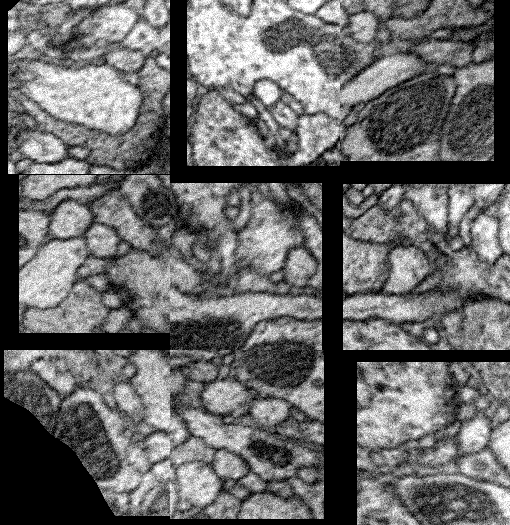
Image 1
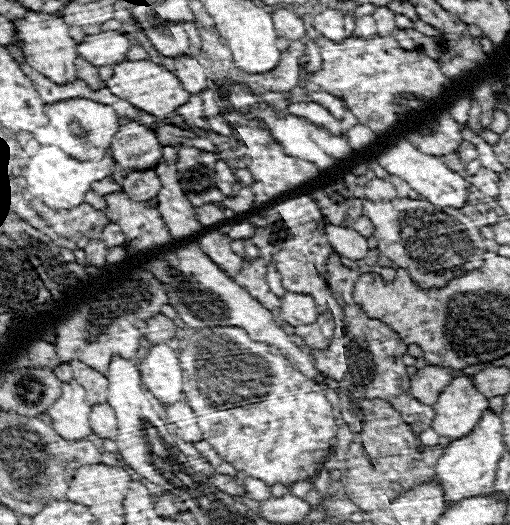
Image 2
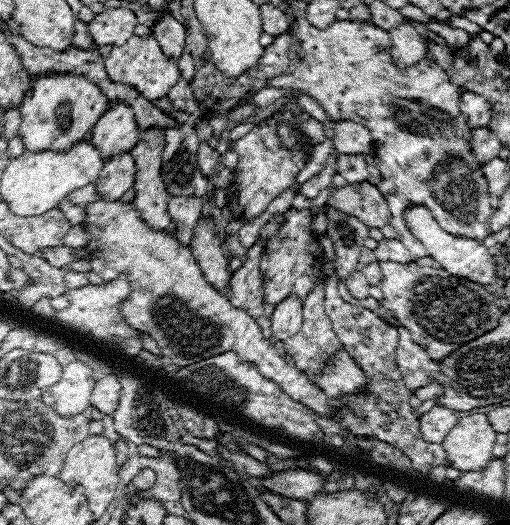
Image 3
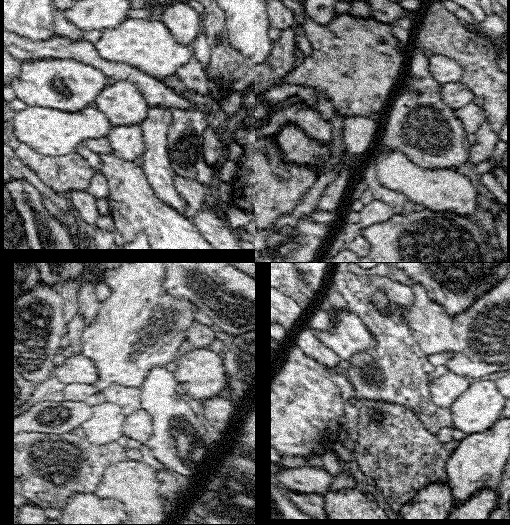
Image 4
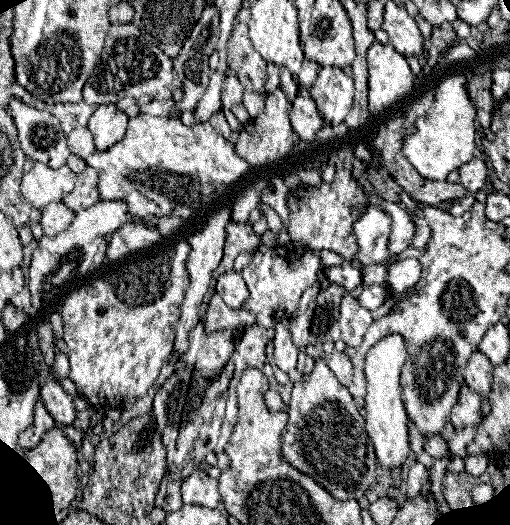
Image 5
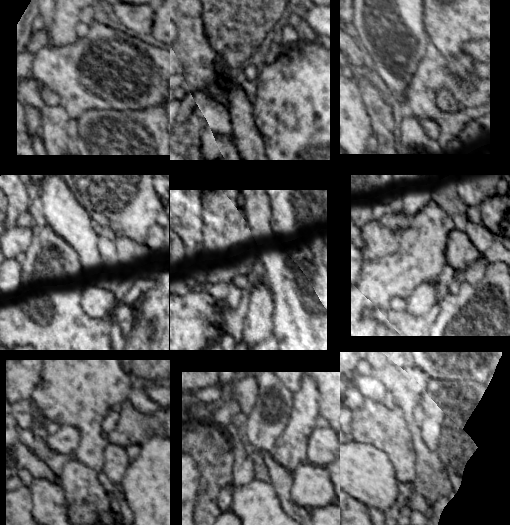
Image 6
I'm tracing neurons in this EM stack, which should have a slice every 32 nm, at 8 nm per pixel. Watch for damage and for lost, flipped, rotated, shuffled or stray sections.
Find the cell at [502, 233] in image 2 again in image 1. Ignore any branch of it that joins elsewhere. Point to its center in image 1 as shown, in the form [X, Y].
[441, 52]

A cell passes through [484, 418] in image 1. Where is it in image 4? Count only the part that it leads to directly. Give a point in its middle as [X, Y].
[311, 478]

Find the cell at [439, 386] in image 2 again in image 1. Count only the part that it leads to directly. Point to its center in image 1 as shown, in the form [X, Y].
[485, 232]

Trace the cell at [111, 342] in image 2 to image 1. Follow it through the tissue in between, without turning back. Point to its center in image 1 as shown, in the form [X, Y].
[164, 387]

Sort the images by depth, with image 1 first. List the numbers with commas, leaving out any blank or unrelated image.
1, 6, 3, 4, 5, 2

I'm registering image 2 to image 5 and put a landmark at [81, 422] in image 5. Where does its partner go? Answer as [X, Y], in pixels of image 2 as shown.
[316, 497]

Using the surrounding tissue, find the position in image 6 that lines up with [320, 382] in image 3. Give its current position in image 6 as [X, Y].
[229, 131]

